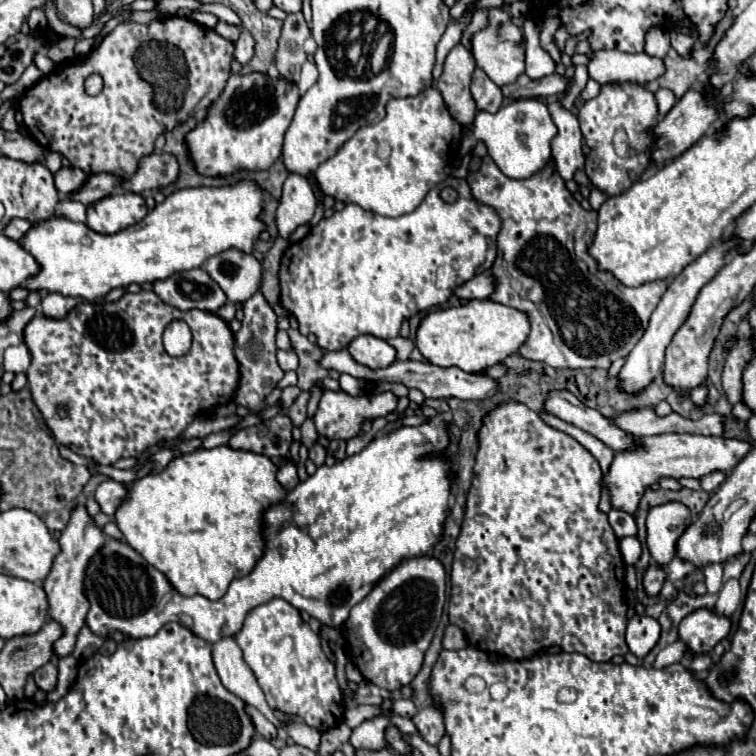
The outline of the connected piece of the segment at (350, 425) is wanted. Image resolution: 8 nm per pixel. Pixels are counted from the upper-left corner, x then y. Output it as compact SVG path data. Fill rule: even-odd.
M326 390L318 404L314 424L318 422L318 434L328 440L348 440L360 434L362 424L366 420L372 422L376 418L388 416L396 408L396 404L398 404L398 398L392 392L364 392L362 396L350 396L344 390L338 390L338 392Z

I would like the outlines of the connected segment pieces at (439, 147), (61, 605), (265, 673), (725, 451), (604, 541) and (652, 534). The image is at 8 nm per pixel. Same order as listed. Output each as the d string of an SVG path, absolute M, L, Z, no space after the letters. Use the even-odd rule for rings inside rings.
M430 86L422 90L418 96L392 98L392 102L388 102L386 118L376 124L360 128L348 142L342 144L342 148L332 158L328 158L326 162L318 166L314 176L324 196L332 196L334 200L340 200L344 204L354 202L362 206L364 210L370 210L382 216L402 216L412 212L424 200L424 194L432 186L436 186L436 182L442 182L452 172L452 164L458 156L460 134L462 134L462 126L450 114L438 88ZM382 142L390 146L388 158L380 158L376 154Z
M76 504L76 508L70 514L70 520L68 520L68 524L62 530L62 536L60 536L62 552L56 556L56 562L54 562L48 578L44 580L44 590L46 590L48 600L50 600L50 618L60 622L66 630L66 634L54 646L56 656L66 656L74 650L76 636L78 636L80 628L84 626L86 614L90 610L90 602L88 602L86 590L84 590L86 568L104 544L106 544L104 530L100 526L96 526L96 522L92 520L92 516L88 514L84 504Z
M274 598L272 602L258 606L248 614L240 632L234 634L234 640L242 648L244 660L252 668L262 692L266 694L266 702L270 704L272 696L280 712L300 718L308 726L326 732L342 724L344 706L340 706L336 670L322 652L320 636L308 626L310 618L307 612L296 610L286 600Z
M660 434L652 438L642 436L640 442L642 446L634 452L616 454L610 472L604 476L604 482L610 490L612 508L620 508L630 514L636 514L644 490L652 486L652 482L658 482L662 478L700 478L716 470L728 472L752 450L752 444L748 440L700 434Z
M506 402L486 416L484 426L480 430L480 448L476 454L474 480L468 492L466 514L462 520L460 536L456 540L454 562L450 572L452 594L450 594L448 618L450 624L456 624L464 630L470 646L476 646L488 654L504 656L510 660L526 660L544 654L552 646L558 646L562 652L580 652L588 656L592 662L610 662L618 654L622 656L628 654L628 646L624 640L624 632L628 626L628 604L624 600L624 586L626 586L624 560L620 554L620 540L610 526L608 516L598 508L600 490L602 490L602 472L596 458L572 436L548 426L534 410L518 402Z
M666 502L648 512L648 550L660 566L668 566L676 556L678 538L692 524L690 510L680 502Z

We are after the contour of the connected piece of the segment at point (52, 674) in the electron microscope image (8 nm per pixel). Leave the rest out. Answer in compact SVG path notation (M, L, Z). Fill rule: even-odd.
M48 662L48 664L44 664L42 668L38 668L34 672L34 682L36 682L36 686L40 690L50 692L56 686L56 674L58 674L56 672L56 664L54 662Z

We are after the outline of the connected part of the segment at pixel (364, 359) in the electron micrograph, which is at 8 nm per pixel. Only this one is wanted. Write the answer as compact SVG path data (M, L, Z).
M368 334L354 338L348 346L348 352L352 354L352 358L356 362L360 362L362 366L372 368L372 370L388 368L396 358L396 350L386 340L368 336Z

